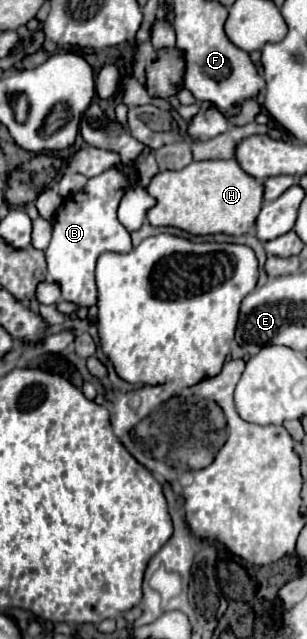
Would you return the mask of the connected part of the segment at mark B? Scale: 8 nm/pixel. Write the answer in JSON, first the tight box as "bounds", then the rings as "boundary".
{"bounds":[45,169,133,307],"boundary":[[[109,169],[97,177],[91,177],[81,193],[75,193],[65,201],[65,211],[61,211],[53,223],[53,237],[45,249],[47,257],[47,279],[59,281],[63,299],[73,301],[83,307],[97,305],[97,283],[95,283],[95,263],[103,253],[129,253],[133,249],[129,231],[117,219],[117,205],[129,185],[129,175],[123,169]]]}

